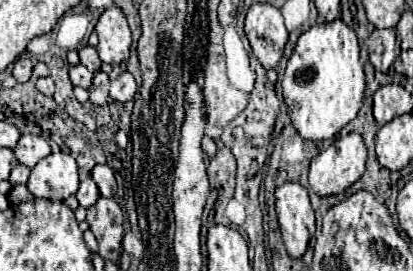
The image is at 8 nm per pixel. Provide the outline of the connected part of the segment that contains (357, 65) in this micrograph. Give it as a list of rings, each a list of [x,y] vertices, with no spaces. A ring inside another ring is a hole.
[[[341,18],[333,22],[317,22],[303,32],[287,62],[283,80],[283,98],[291,124],[307,140],[333,138],[347,122],[351,122],[365,92],[365,72],[359,60],[359,42],[353,28]]]

